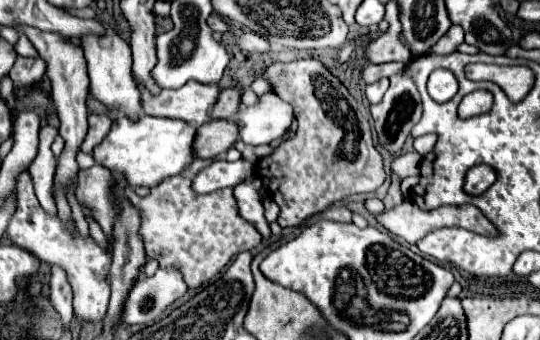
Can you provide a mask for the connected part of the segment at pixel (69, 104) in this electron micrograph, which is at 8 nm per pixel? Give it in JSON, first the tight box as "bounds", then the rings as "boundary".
{"bounds":[16,27,88,187],"boundary":[[[16,27],[18,31],[26,33],[28,39],[34,43],[34,47],[40,51],[42,59],[48,63],[48,75],[52,79],[52,95],[58,107],[58,115],[60,115],[60,137],[64,137],[66,147],[64,153],[58,157],[56,163],[56,185],[64,185],[68,187],[68,181],[74,179],[78,175],[78,163],[76,163],[76,153],[80,149],[80,143],[84,141],[86,133],[88,133],[88,107],[86,107],[86,97],[88,97],[88,73],[86,73],[86,59],[82,49],[78,49],[78,45],[68,43],[62,35],[58,33],[46,33],[46,31],[38,31],[34,27]]]}

